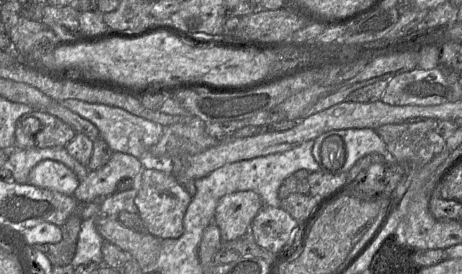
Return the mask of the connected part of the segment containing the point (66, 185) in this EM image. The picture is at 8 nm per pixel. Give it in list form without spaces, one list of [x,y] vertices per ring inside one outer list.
[[[46,159],[40,161],[30,171],[28,183],[39,188],[73,195],[79,180],[76,174],[63,163]]]

